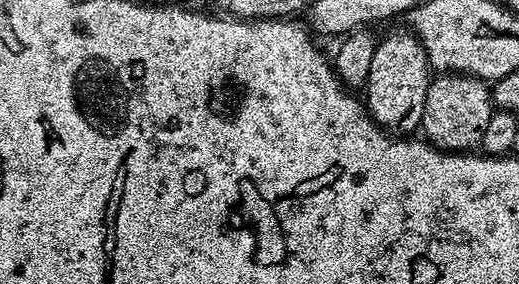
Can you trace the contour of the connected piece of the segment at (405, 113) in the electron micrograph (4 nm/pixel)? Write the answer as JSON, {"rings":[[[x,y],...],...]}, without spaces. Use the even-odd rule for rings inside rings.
{"rings":[[[404,31],[389,32],[378,39],[377,49],[371,58],[371,74],[367,74],[363,89],[363,103],[369,110],[369,117],[386,132],[401,138],[420,129],[431,79],[429,59],[421,40],[412,31]]]}

